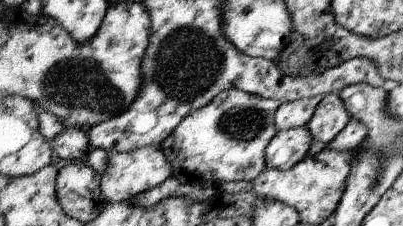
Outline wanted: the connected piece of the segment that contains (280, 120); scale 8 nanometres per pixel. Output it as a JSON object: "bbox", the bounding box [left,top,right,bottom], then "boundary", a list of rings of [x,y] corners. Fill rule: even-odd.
{"bbox":[275,95,323,130],"boundary":[[[317,95],[311,98],[294,99],[291,102],[284,102],[275,114],[276,127],[279,130],[292,129],[306,126],[315,115],[319,103],[323,97]]]}

